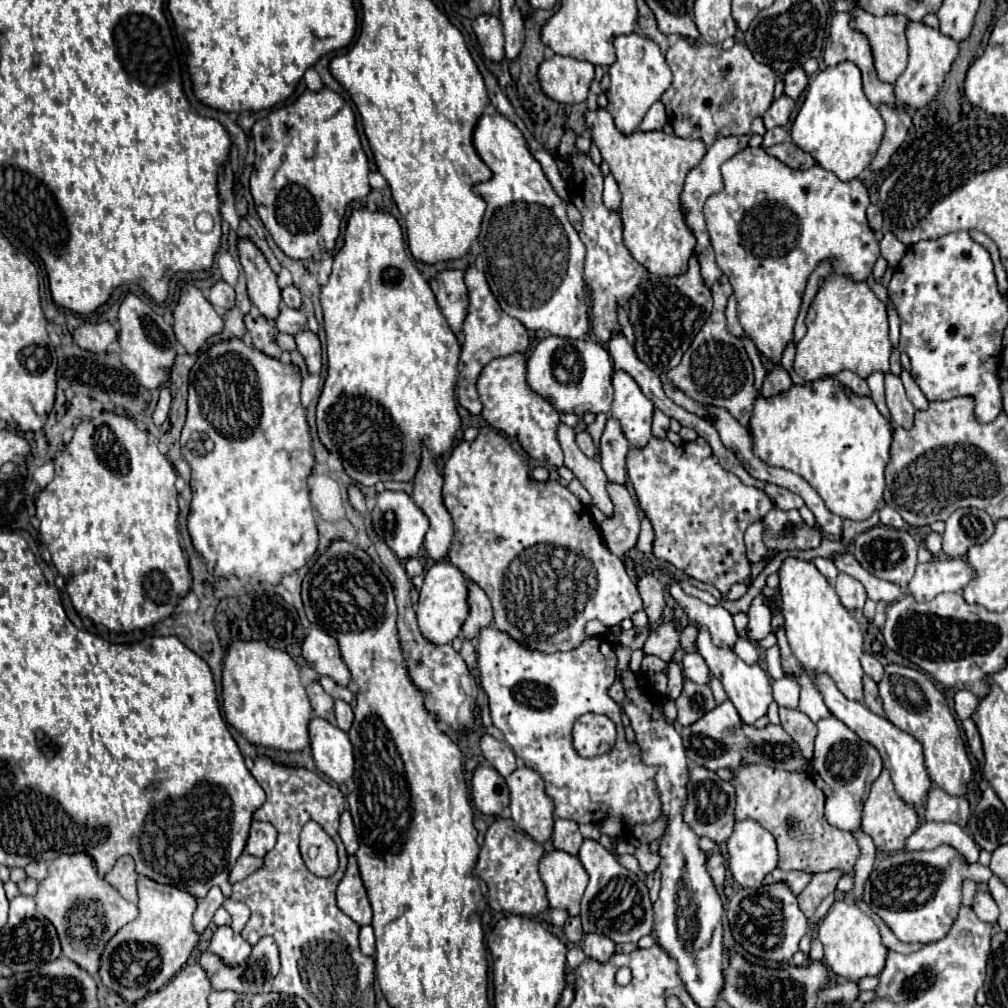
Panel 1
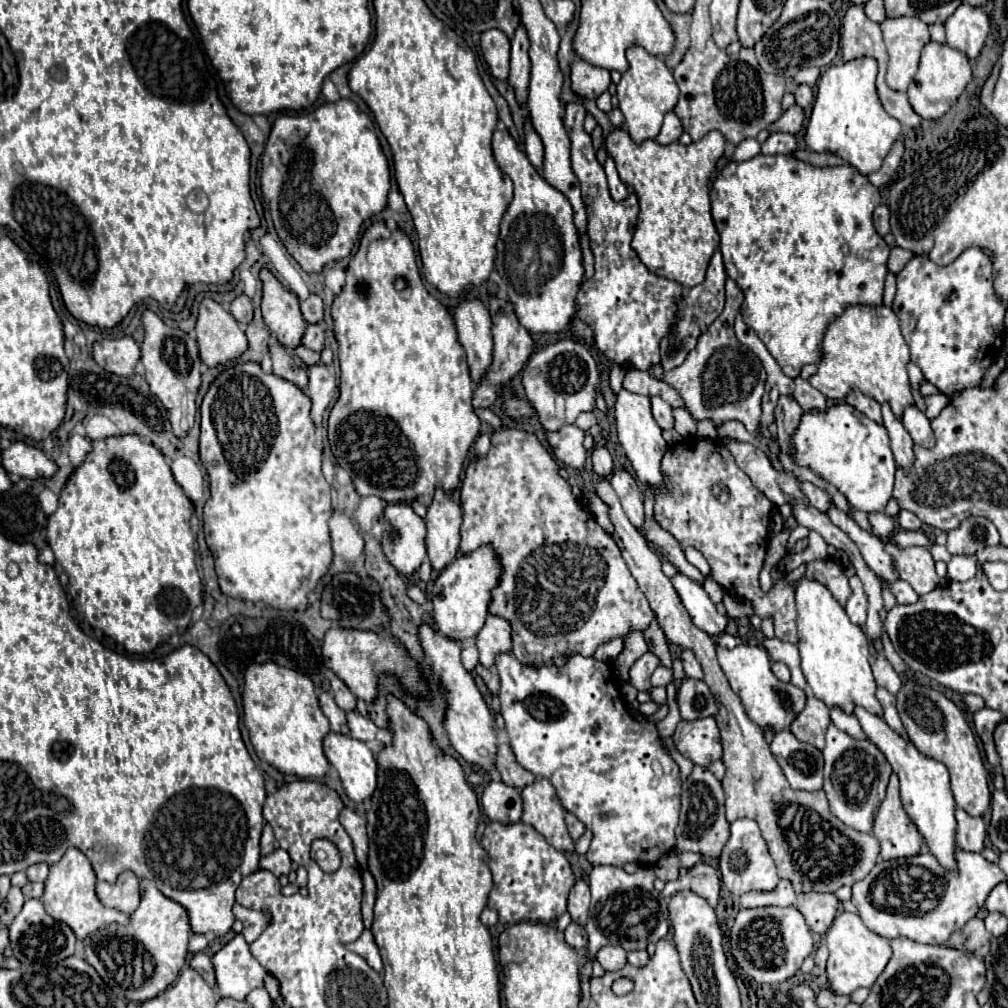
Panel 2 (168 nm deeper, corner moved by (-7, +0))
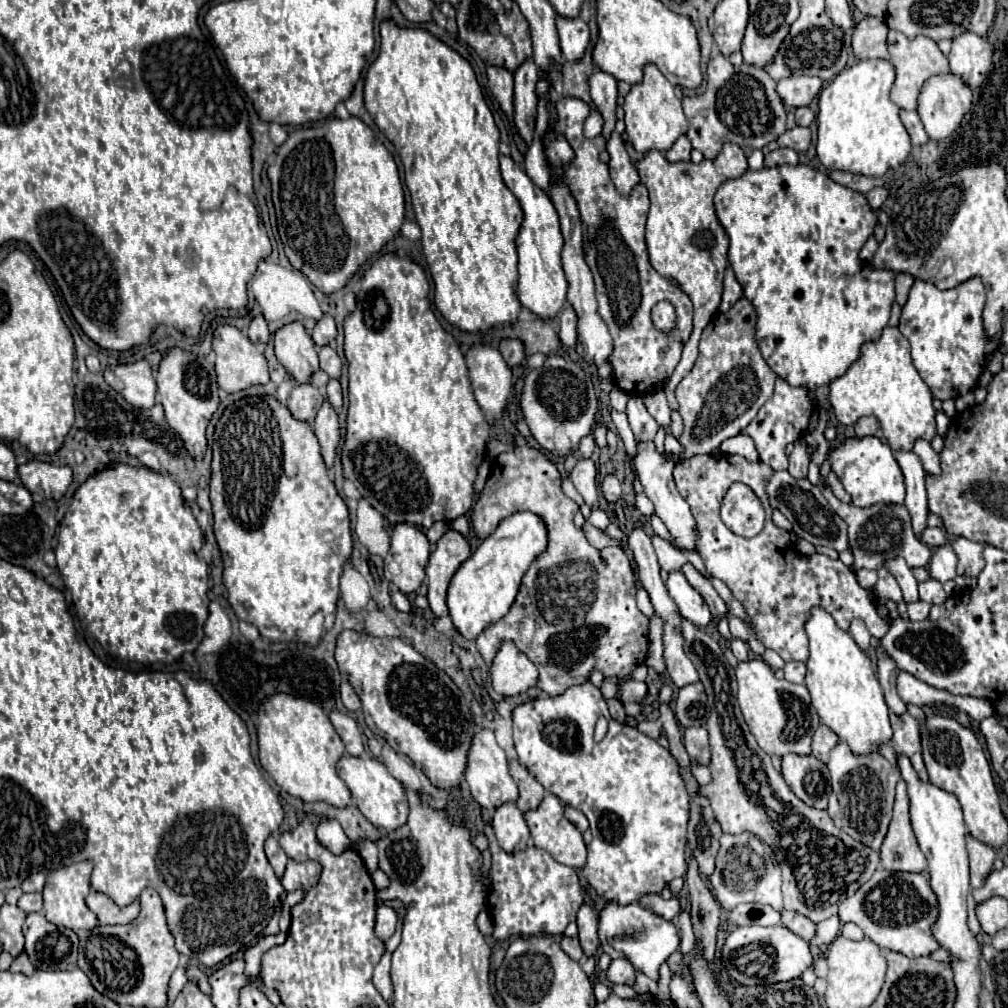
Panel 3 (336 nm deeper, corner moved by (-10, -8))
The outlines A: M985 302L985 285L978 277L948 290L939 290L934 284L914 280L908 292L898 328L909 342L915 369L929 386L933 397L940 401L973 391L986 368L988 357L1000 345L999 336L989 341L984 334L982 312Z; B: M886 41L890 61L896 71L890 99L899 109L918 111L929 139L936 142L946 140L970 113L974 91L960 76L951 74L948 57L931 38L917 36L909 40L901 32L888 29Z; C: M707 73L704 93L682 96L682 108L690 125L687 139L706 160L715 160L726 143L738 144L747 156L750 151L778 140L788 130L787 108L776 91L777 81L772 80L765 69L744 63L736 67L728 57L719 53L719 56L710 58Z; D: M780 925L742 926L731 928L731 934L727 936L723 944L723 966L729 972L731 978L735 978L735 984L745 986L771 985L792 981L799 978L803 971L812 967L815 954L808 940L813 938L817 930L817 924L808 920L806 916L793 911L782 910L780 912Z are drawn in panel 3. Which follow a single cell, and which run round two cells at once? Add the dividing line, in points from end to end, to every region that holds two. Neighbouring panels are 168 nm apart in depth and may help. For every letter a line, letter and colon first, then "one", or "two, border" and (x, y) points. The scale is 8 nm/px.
A: one
B: two, border (949, 72), (936, 73), (922, 86), (917, 97), (916, 110)
C: one
D: two, border (779, 925), (786, 927), (807, 941)

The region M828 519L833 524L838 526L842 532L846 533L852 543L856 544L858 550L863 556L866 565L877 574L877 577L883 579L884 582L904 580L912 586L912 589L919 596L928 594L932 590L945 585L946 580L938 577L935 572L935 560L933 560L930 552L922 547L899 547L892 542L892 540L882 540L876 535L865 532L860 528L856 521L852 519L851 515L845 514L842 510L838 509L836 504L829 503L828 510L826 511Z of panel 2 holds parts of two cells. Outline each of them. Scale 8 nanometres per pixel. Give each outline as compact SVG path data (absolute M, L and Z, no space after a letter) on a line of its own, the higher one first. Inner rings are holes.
M832 502L829 503L826 514L828 519L838 526L842 532L846 533L852 543L856 544L866 565L877 574L877 577L883 579L884 582L899 579L896 575L892 558L884 550L884 540L865 532L863 528L856 524L851 515L845 514Z
M886 540L884 550L892 558L899 580L908 582L919 596L945 585L946 580L936 574L935 560L926 548L899 547L892 540Z

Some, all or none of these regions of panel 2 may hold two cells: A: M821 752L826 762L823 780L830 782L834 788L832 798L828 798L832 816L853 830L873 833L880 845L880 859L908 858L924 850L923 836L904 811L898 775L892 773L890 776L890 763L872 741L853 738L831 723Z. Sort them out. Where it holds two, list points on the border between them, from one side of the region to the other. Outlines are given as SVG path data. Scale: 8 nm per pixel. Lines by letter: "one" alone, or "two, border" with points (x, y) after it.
A: two, border (890, 776), (884, 789), (884, 797), (879, 803), (874, 816), (873, 832)

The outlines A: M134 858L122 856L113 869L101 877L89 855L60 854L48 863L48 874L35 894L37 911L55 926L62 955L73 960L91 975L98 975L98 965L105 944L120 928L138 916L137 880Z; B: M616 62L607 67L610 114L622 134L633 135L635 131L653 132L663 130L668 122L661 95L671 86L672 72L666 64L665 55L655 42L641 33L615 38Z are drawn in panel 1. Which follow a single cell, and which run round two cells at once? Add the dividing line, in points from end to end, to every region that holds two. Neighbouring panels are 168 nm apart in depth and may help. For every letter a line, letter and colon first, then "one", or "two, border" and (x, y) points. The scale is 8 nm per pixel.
A: two, border (104, 877), (104, 880), (126, 899), (135, 903)
B: two, border (659, 101), (644, 114), (638, 130)

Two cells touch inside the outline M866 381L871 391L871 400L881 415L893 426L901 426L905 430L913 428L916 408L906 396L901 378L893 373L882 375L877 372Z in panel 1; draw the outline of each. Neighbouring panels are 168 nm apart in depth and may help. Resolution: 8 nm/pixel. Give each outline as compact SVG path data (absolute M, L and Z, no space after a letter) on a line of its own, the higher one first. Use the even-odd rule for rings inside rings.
M877 372L869 376L869 379L866 379L866 381L871 391L871 400L873 400L873 403L877 406L877 410L879 410L888 422L892 423L892 416L886 404L884 375L882 375L881 372Z
M893 373L884 375L884 391L893 426L901 426L905 430L913 428L916 408L906 396L901 378Z

